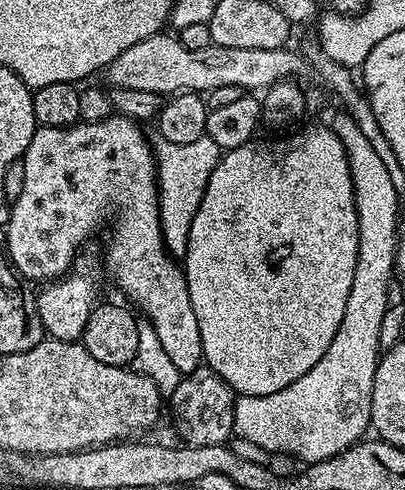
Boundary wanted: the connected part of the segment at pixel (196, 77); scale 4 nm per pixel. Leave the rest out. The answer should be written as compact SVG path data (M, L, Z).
M165 31L155 36L144 38L144 42L136 42L136 46L128 46L104 69L104 77L114 88L128 90L148 90L152 94L166 98L180 92L197 92L205 94L220 86L240 86L247 93L254 94L259 90L270 88L287 79L290 72L307 71L308 64L289 47L276 50L239 50L228 46L221 48L211 44L204 50L188 50L179 42L177 35L166 36Z

